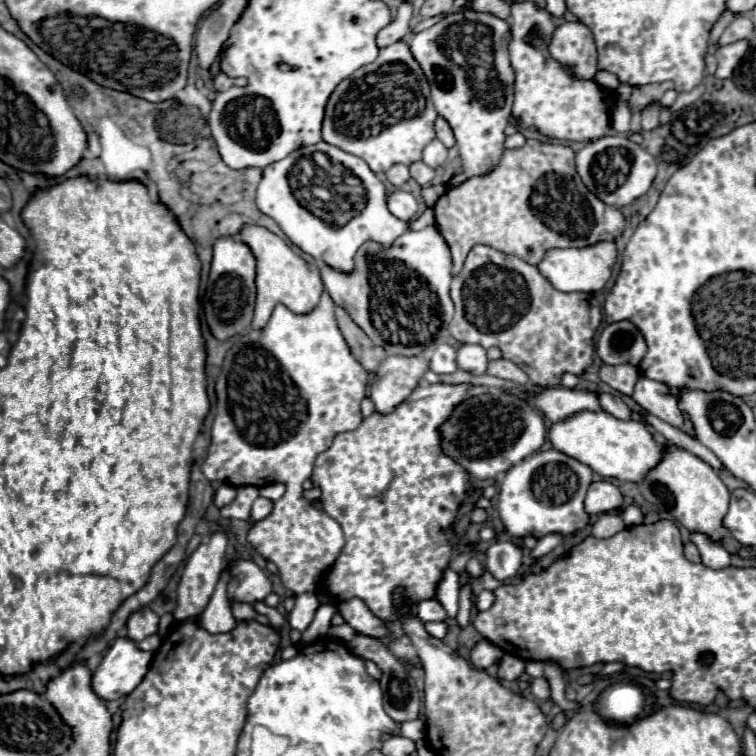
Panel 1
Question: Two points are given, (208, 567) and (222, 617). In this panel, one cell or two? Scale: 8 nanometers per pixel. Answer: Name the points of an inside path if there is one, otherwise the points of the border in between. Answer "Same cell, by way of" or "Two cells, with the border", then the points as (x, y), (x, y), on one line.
Two cells, with the border (200, 616), (202, 611), (208, 606), (208, 601), (210, 601), (210, 597), (214, 594), (220, 575), (226, 567)

